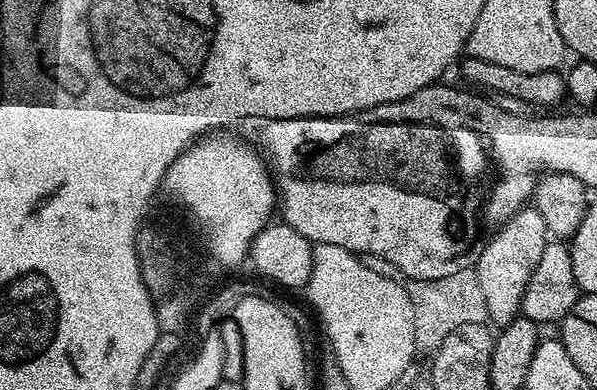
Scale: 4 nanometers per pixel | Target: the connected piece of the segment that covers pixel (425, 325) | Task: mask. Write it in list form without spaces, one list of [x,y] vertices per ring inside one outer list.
[[[474,268],[458,270],[448,277],[414,279],[406,284],[414,311],[414,343],[418,352],[432,354],[444,343],[445,337],[463,324],[488,322],[488,309]]]

